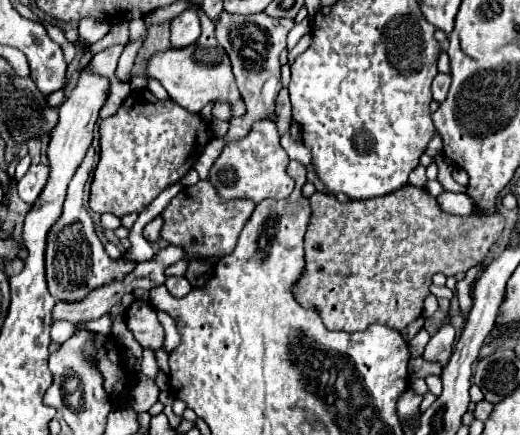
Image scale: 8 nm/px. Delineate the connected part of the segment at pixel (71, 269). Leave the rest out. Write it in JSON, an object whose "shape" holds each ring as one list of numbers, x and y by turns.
{"shape":[[90,147,88,155,84,159,84,165,78,167,78,171,70,183,62,217,54,223,52,231,48,233,48,255,46,255,48,289,52,291,52,295,56,299,62,299,62,301,84,299,84,295,88,291,92,291,94,287,122,279,136,265,136,263,128,263,128,261,112,261,106,255,100,239,94,233,94,223,92,223,86,207,82,205,84,183,88,179,88,173,92,171,92,165,94,165,94,149]]}

